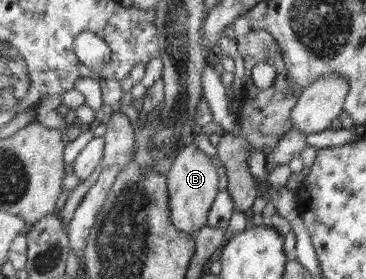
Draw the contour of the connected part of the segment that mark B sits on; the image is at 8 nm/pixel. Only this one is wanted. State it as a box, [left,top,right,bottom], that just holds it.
[166,143,220,236]

